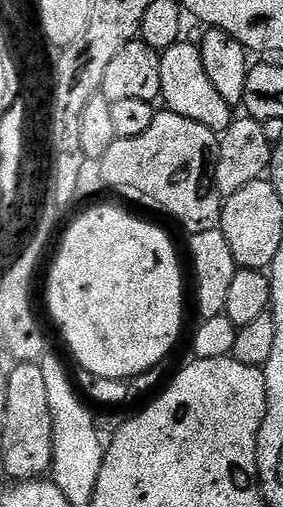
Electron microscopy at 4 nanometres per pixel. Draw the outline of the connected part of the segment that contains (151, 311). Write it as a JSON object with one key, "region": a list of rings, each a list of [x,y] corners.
{"region":[[[94,206],[86,210],[66,230],[62,238],[62,247],[50,266],[50,279],[46,282],[46,306],[62,333],[68,349],[74,353],[74,358],[81,369],[92,372],[96,376],[108,376],[123,380],[134,380],[137,374],[146,374],[153,366],[158,366],[174,350],[178,337],[182,334],[182,266],[178,263],[178,254],[174,251],[174,242],[158,226],[150,222],[141,222],[133,218],[126,210],[118,206]]]}

